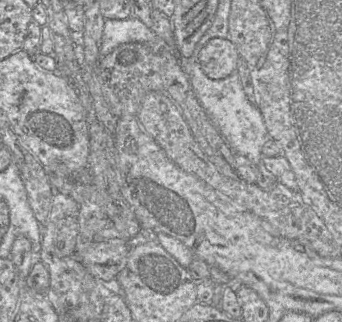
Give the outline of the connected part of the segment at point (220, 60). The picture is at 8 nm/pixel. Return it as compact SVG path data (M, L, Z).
M214 38L202 48L197 62L210 79L221 80L237 72L239 59L239 53L229 39Z

